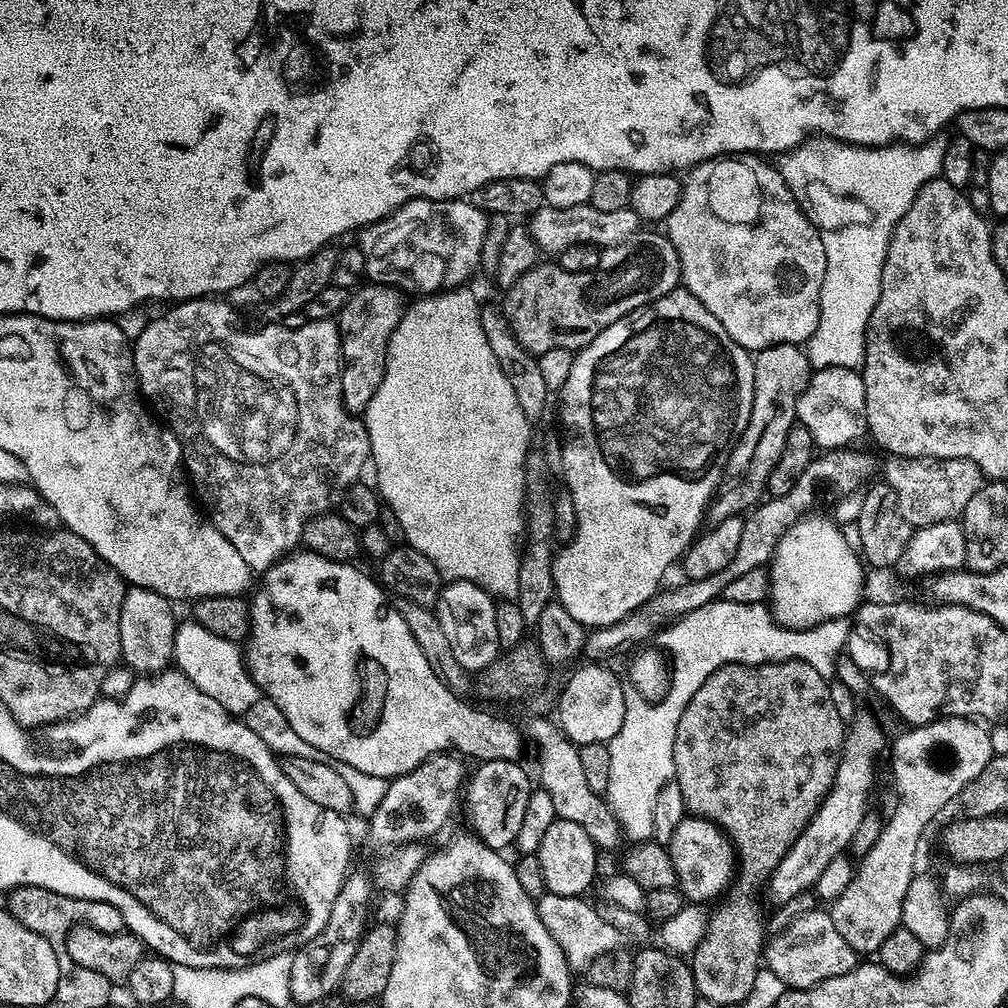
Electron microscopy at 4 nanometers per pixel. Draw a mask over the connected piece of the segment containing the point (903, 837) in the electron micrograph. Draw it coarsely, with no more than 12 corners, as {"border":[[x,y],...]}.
{"border":[[943,716],[896,740],[896,809],[850,886],[838,934],[875,954],[901,927],[932,819],[991,762],[990,732]]}

